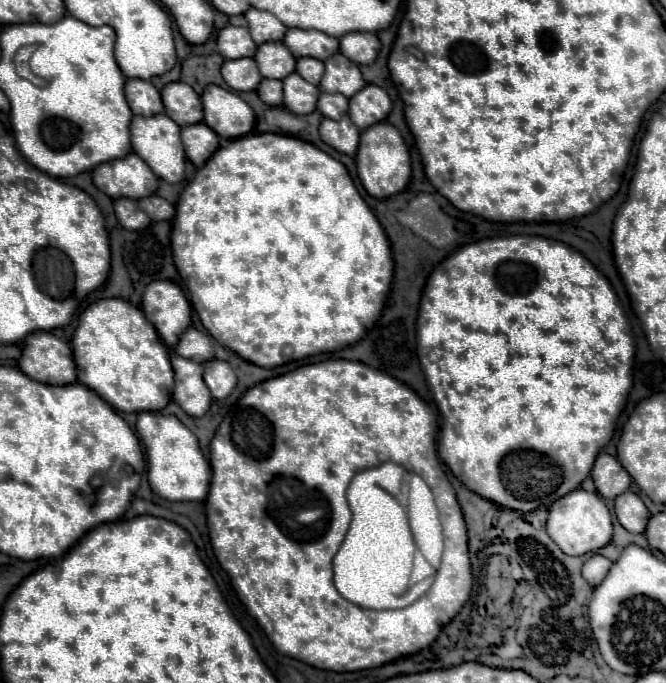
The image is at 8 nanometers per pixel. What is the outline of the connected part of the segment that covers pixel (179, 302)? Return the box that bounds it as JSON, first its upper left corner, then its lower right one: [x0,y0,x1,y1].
[142,281,190,347]

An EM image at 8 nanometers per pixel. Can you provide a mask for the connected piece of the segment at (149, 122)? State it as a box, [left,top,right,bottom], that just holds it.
[130,113,186,183]

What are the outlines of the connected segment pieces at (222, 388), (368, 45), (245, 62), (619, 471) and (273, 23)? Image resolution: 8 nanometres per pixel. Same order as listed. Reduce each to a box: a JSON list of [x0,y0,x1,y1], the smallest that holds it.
[[204,359,236,399],[340,33,380,65],[222,59,262,91],[592,453,630,499],[244,9,286,45]]

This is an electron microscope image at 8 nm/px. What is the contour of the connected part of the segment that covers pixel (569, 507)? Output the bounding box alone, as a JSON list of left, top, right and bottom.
[546,489,612,555]

